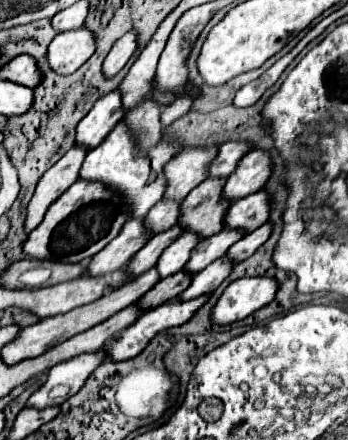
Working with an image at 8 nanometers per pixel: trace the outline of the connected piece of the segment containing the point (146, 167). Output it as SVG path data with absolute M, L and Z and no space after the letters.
M120 121L114 127L114 131L104 139L104 143L86 155L80 169L80 179L94 179L98 183L106 183L106 187L114 187L114 191L118 191L118 195L122 195L122 199L130 203L130 219L134 217L140 219L162 197L166 187L162 167L176 151L178 151L178 145L168 145L166 141L160 141L158 147L154 147L148 153L148 157L142 157L138 153L134 137L128 133L126 125Z

